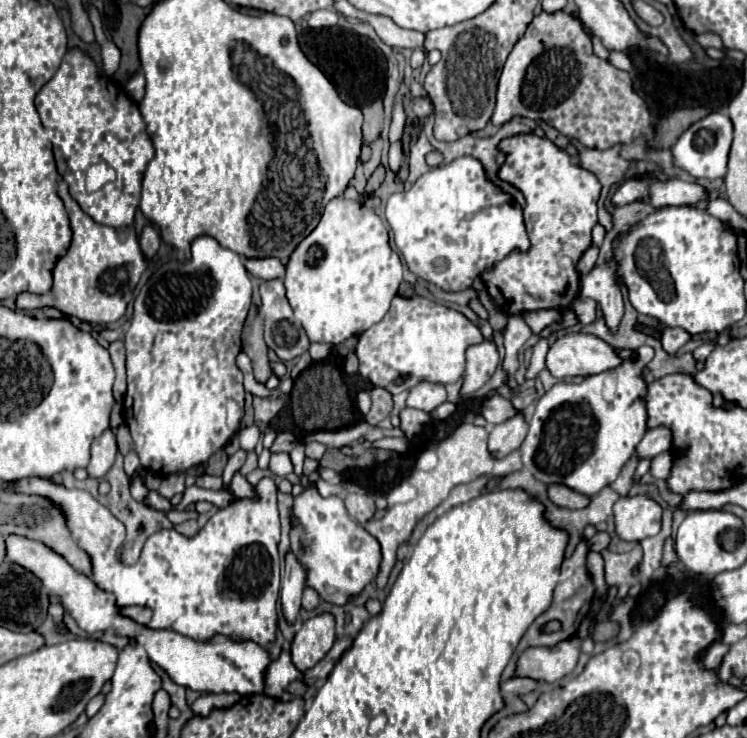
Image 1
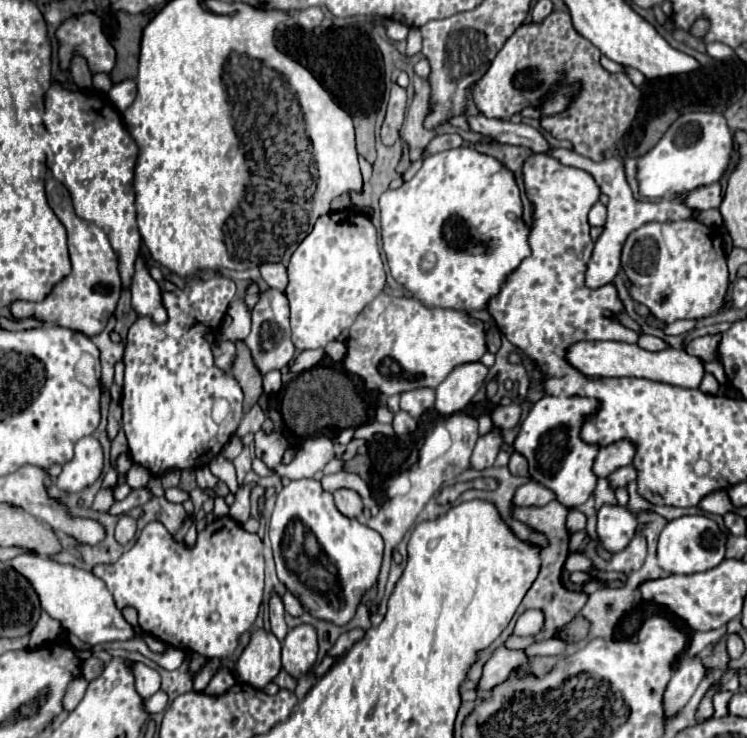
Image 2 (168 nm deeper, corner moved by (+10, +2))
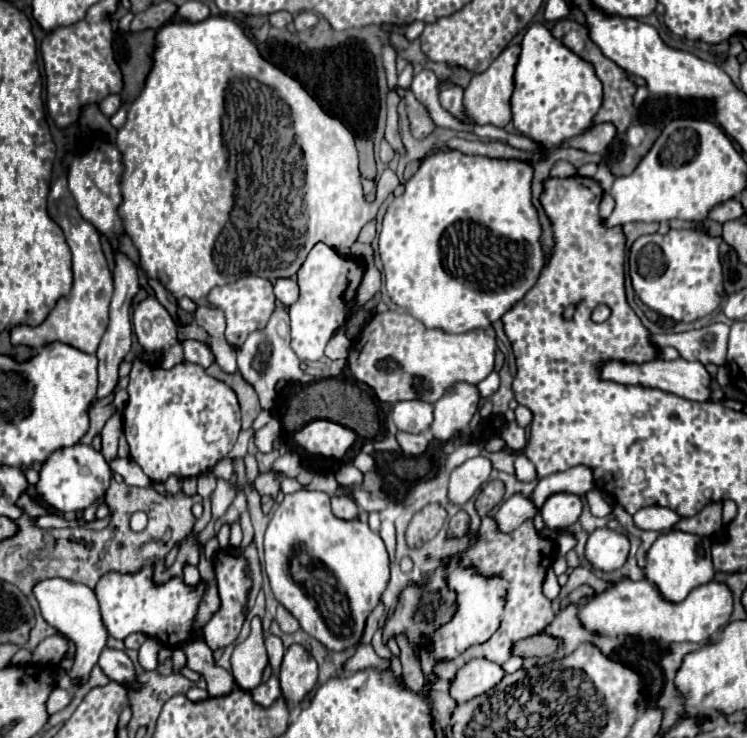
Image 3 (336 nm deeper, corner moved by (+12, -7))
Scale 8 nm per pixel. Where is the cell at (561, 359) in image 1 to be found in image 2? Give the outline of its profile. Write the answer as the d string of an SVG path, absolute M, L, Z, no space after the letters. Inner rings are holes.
M578 341L566 349L566 361L584 375L598 375L598 377L644 377L650 381L662 381L678 387L698 387L704 377L704 367L698 357L690 357L686 351L678 349L664 349L664 351L644 351L638 345L622 343L622 341Z

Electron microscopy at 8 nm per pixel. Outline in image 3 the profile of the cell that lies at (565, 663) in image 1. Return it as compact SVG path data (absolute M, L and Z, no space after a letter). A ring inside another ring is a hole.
M470 660L466 662L450 680L450 696L462 704L494 688L504 676L504 670L498 664L488 660Z

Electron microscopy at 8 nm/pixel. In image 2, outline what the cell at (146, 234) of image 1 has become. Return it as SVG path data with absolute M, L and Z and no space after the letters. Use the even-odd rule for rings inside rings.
M138 255L136 265L134 265L134 277L132 277L132 307L138 315L150 315L154 323L164 323L166 321L166 311L160 301L160 287L158 283L150 277L146 263L142 255Z

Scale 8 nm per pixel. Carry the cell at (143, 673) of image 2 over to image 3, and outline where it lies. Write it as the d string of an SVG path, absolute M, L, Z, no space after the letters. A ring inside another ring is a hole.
M104 648L98 660L100 668L104 670L106 676L110 676L110 680L114 682L128 682L130 686L134 686L134 666L132 660L122 652L122 650L114 650L114 648Z

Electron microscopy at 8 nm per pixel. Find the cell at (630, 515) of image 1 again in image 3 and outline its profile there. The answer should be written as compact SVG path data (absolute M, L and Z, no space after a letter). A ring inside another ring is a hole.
M598 528L588 536L586 542L586 560L592 568L602 572L612 572L622 568L628 558L630 542L624 534L610 528Z

